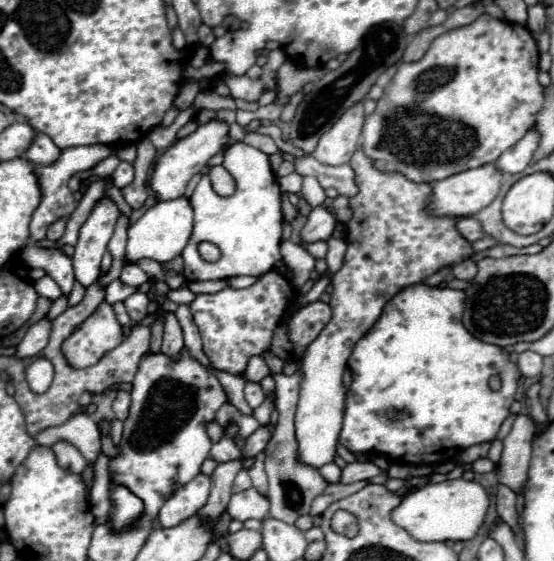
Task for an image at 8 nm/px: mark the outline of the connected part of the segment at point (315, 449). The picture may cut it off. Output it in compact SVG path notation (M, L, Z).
M360 149L352 155L350 165L356 171L360 193L350 199L354 217L348 221L348 251L342 269L332 279L332 321L300 359L304 381L294 419L298 461L314 469L332 463L336 457L346 397L342 375L358 339L376 323L384 305L400 289L420 283L440 267L456 265L474 253L470 243L456 233L456 221L424 213L424 201L428 201L428 189L432 189L428 183L412 183L400 173L382 173Z

